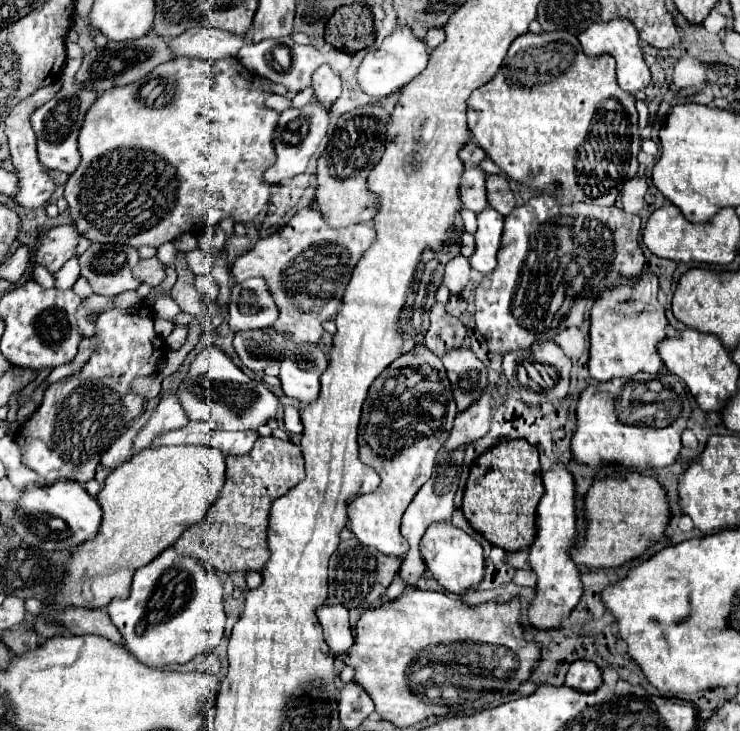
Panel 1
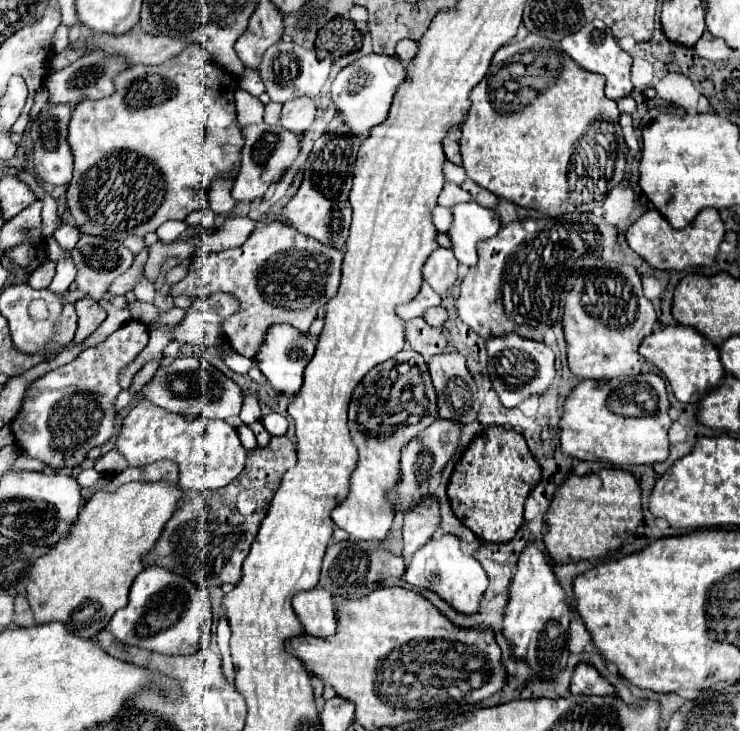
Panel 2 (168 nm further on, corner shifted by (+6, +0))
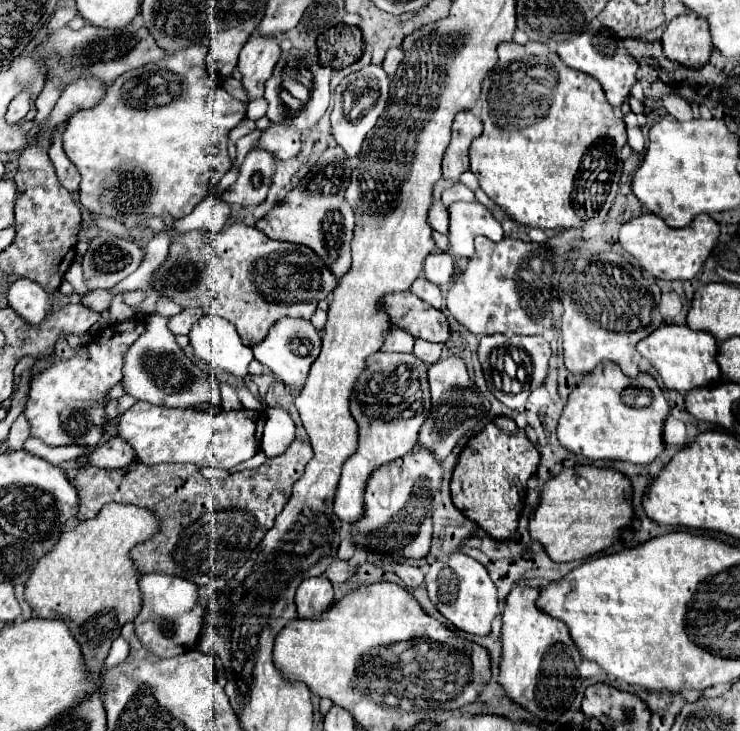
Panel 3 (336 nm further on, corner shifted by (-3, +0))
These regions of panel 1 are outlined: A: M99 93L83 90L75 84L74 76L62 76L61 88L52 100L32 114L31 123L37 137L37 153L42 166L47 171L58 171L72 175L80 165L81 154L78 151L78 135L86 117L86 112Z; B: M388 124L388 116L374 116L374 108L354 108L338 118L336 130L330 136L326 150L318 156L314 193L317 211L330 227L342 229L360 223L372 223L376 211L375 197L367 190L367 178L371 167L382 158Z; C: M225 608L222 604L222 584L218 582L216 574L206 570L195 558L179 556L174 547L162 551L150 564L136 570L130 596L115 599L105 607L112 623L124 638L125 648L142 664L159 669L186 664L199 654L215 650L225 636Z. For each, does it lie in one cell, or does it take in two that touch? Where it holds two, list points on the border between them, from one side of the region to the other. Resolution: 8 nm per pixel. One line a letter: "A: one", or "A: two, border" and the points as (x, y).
A: one
B: one
C: one

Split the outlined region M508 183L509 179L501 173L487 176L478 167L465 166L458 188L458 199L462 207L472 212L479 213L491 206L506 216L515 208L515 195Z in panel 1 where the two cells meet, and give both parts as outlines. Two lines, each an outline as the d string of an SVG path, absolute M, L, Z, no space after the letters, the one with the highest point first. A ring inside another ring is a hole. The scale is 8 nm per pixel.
M465 166L458 188L458 199L462 207L479 213L489 206L485 187L486 177L487 174L478 167Z
M501 173L486 177L485 187L488 205L503 216L510 214L515 208L515 195L513 195L508 183L509 179Z

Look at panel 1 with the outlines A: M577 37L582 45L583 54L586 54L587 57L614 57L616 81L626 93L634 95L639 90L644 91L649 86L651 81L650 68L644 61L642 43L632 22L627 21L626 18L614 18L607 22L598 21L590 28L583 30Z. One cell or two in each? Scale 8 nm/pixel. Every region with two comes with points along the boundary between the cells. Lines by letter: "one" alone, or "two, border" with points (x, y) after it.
A: one

